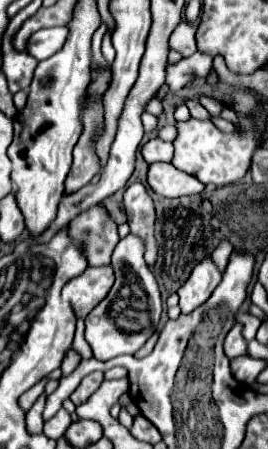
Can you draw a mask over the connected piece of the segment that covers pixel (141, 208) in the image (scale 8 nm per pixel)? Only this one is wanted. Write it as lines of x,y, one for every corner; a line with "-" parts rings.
139,182
127,185
123,201
125,201
127,223
131,227
131,233
143,239
143,243
145,243
145,261
147,261
147,265
153,265
155,255
157,255
155,237
153,237
153,223
155,223
153,201
151,201
145,186

